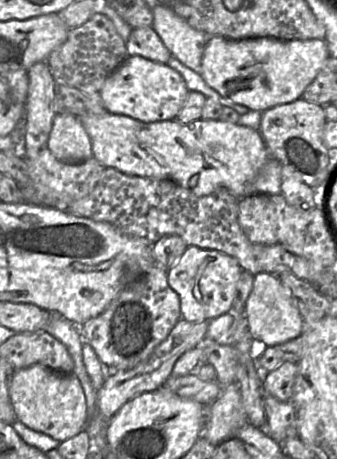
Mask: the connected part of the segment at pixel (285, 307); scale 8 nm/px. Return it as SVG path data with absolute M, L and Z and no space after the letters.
M260 272L254 275L253 287L245 304L244 317L253 339L269 347L293 340L304 330L304 321L298 308L285 291L277 275Z

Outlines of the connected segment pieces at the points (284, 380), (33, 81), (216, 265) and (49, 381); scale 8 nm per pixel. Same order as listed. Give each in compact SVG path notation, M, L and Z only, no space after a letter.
M286 361L271 372L263 372L263 390L279 401L290 401L297 374L297 363Z
M46 61L27 71L29 89L25 103L25 159L36 158L47 146L55 111L55 80Z
M187 247L177 262L167 270L168 285L179 296L181 319L203 322L232 312L241 271L239 262L232 256L217 250Z
M35 364L14 372L9 391L16 419L35 431L62 442L86 429L86 398L74 373L64 374Z

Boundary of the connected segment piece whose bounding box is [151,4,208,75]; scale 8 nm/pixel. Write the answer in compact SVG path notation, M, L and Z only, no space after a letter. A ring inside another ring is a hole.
M159 4L152 9L152 13L151 27L165 47L173 57L200 75L208 35L192 28L183 18Z

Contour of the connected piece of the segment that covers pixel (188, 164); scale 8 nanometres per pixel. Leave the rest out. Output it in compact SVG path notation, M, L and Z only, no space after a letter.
M87 113L79 119L90 137L93 157L105 168L113 168L129 176L171 180L202 197L226 190L237 199L247 196L247 186L270 158L258 130L221 120L196 120L189 124L178 121L145 123L124 115Z

